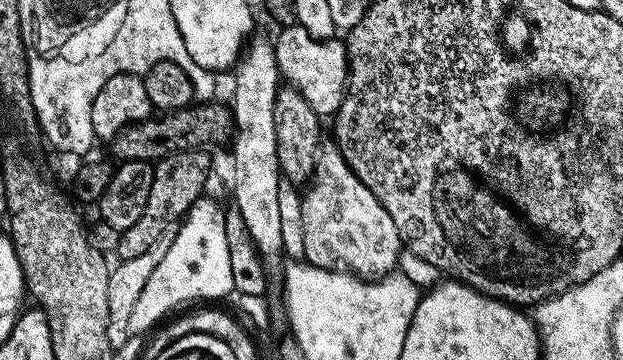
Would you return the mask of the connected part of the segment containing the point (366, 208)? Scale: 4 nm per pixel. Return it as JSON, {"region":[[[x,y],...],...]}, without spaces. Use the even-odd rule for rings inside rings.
{"region":[[[323,141],[319,145],[318,155],[314,161],[314,172],[305,190],[301,195],[304,220],[302,258],[309,265],[321,270],[341,270],[367,280],[377,280],[395,273],[398,256],[404,249],[400,236],[396,232],[396,224],[392,224],[392,216],[388,216],[384,204],[380,204],[380,200],[372,196],[372,192],[356,176],[356,172],[352,172],[352,168],[346,163],[333,141]]]}

